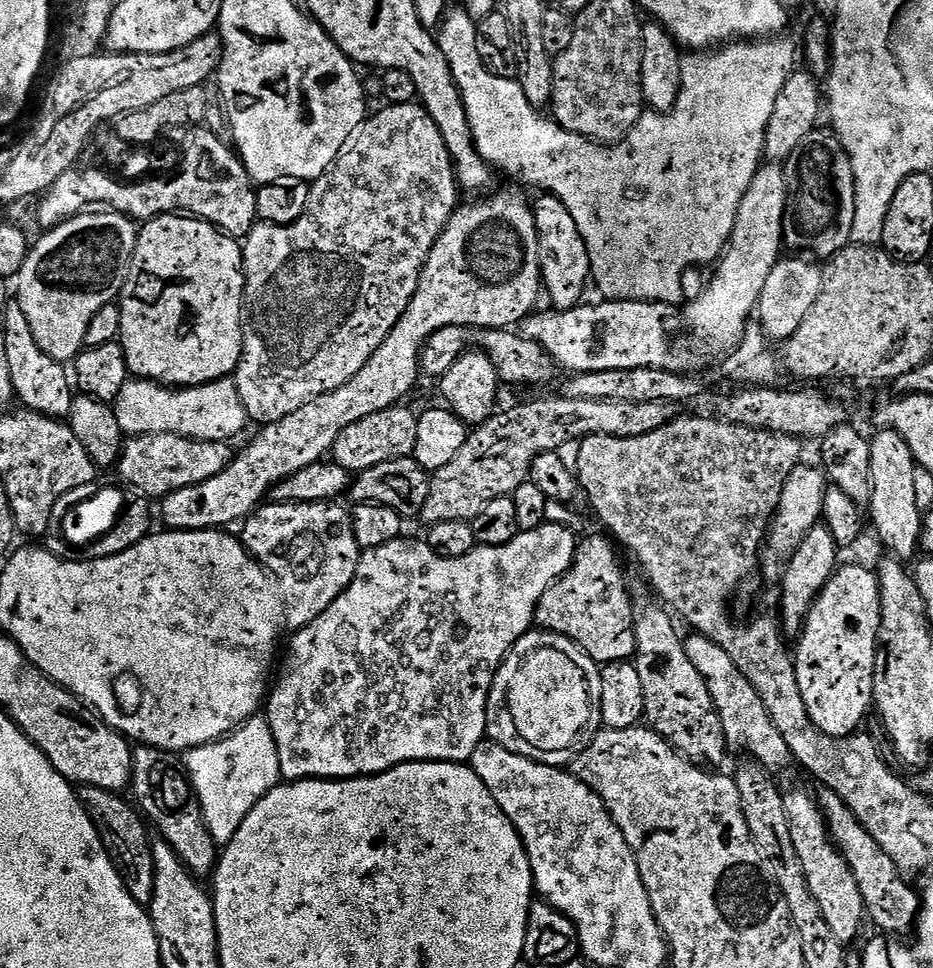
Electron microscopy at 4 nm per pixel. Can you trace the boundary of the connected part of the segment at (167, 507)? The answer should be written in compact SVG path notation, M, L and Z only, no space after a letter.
M496 192L477 204L461 203L448 219L448 224L440 231L439 238L421 267L412 300L400 314L394 327L388 331L386 339L371 349L372 357L370 352L367 359L357 367L356 373L333 392L315 396L313 400L306 401L301 408L294 410L294 414L286 414L286 418L263 425L259 429L260 433L249 442L248 448L241 452L239 449L233 455L222 474L214 474L214 478L206 478L206 482L186 486L186 490L174 490L163 497L159 501L160 516L164 519L163 527L177 532L206 532L223 529L228 526L224 524L232 524L235 520L247 520L278 482L282 482L290 474L296 474L298 470L306 470L306 466L321 463L331 453L338 434L346 430L346 426L362 418L370 418L370 414L378 414L378 410L397 407L403 401L400 399L418 381L420 350L424 339L434 334L434 330L442 326L511 329L533 315L537 307L536 299L539 296L541 299L542 296L542 281L538 230L532 209L533 205L524 204L523 198L516 192Z

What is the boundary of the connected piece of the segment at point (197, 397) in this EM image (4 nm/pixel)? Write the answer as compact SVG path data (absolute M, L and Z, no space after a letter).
M139 378L129 379L122 386L120 396L114 402L114 409L120 429L126 434L143 434L146 432L172 432L176 436L191 436L194 440L223 440L231 441L246 425L244 407L236 393L236 385L231 379L216 380L213 384L201 384L199 388L182 388L173 390L161 386L151 380Z

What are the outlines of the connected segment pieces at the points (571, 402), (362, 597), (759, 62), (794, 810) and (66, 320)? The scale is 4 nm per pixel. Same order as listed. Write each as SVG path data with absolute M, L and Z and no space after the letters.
M559 394L548 396L545 400L528 400L517 408L508 408L505 412L497 411L485 424L479 425L469 435L467 442L454 454L454 459L446 462L442 470L431 473L428 484L428 497L420 508L420 516L425 525L431 526L438 522L454 522L455 520L472 521L494 498L511 496L518 486L529 479L531 464L536 456L544 453L555 453L564 445L583 440L587 436L640 437L652 433L681 415L679 403L670 401L654 402L622 402L622 401L586 401L562 397Z
M543 523L539 528L530 530L529 532L521 532L519 536L515 536L506 546L498 546L497 548L486 548L477 546L470 554L466 554L462 558L454 558L447 560L438 554L434 554L434 550L430 550L427 542L420 544L416 540L404 540L405 538L397 538L388 544L383 544L380 548L369 548L361 555L360 565L356 571L356 576L350 582L347 590L338 597L328 609L313 624L308 624L304 628L299 629L295 633L296 636L292 640L292 645L288 648L288 657L284 660L284 665L280 668L280 677L275 677L274 683L271 685L270 691L266 696L266 719L270 730L274 734L274 742L278 746L278 762L280 763L280 775L285 781L294 780L355 780L358 776L371 776L381 772L388 772L391 768L397 768L399 764L415 764L417 762L468 762L471 761L472 755L476 747L485 739L488 727L486 726L486 702L488 701L488 691L494 682L496 672L500 669L501 664L509 659L508 651L523 638L528 632L528 627L533 627L536 619L536 604L542 598L542 594L546 594L546 590L555 580L559 580L561 576L567 572L568 567L572 565L572 560L576 557L576 545L578 543L577 533L571 528L563 528L557 524Z
M464 10L458 12L449 11L443 17L438 28L438 43L440 52L446 58L448 68L456 87L460 89L460 98L464 101L464 115L468 118L468 126L472 131L473 143L480 140L476 147L478 154L493 169L501 168L504 172L520 176L528 184L536 188L544 188L545 193L557 196L564 203L566 210L570 210L570 218L578 226L578 234L582 234L582 242L586 246L586 254L590 258L592 267L590 276L600 287L601 297L608 300L651 300L653 302L668 302L672 291L680 284L680 275L691 264L715 265L719 261L729 237L732 236L732 226L736 221L736 211L754 178L754 174L760 169L764 154L764 135L766 126L770 122L770 114L774 112L774 102L778 102L778 94L782 90L786 79L786 71L780 65L780 52L772 45L772 42L729 42L715 50L696 50L685 55L680 61L680 92L677 94L674 106L668 112L645 111L639 122L628 131L623 140L617 144L597 144L594 140L587 140L573 132L568 132L556 123L555 119L547 115L539 114L532 104L526 102L522 94L520 84L515 80L507 80L496 76L482 62L482 58L476 49L476 25Z
M788 792L784 798L786 806L786 814L788 821L792 827L792 837L794 838L794 850L798 854L798 858L802 862L802 870L806 882L810 886L810 894L814 896L814 902L818 902L818 910L822 910L822 918L826 918L826 926L830 926L831 933L834 938L838 938L838 942L845 946L851 945L850 942L860 932L860 927L866 924L866 913L864 911L864 899L858 890L858 884L848 864L845 863L843 856L840 854L839 848L836 847L824 818L824 813L820 811L817 801L812 800L804 792Z
M85 210L53 224L43 235L37 244L35 241L29 247L26 262L14 278L14 300L26 316L34 342L38 342L40 349L50 358L72 362L82 351L81 344L88 324L107 304L113 303L117 295L122 273L136 248L138 228L132 217L123 216L120 212Z

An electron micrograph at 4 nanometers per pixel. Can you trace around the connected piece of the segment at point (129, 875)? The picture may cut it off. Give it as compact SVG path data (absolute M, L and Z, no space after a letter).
M85 787L79 793L79 798L80 804L92 819L92 825L98 830L102 846L112 859L112 865L118 870L130 898L134 898L134 902L139 904L151 905L156 871L152 857L152 840L148 836L150 828L145 817L131 803L128 805L123 800L123 795L107 792L105 788Z

